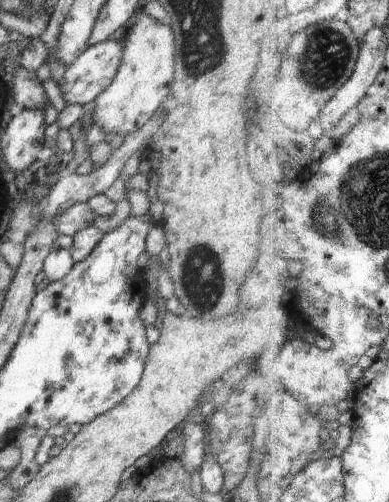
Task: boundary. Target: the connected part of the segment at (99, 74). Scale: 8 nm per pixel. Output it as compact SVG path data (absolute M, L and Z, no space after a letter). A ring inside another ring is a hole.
M111 39L89 45L79 53L73 63L67 65L62 81L58 83L62 97L67 105L77 103L86 109L90 108L94 99L111 85L119 66L121 65L123 47L119 40Z

